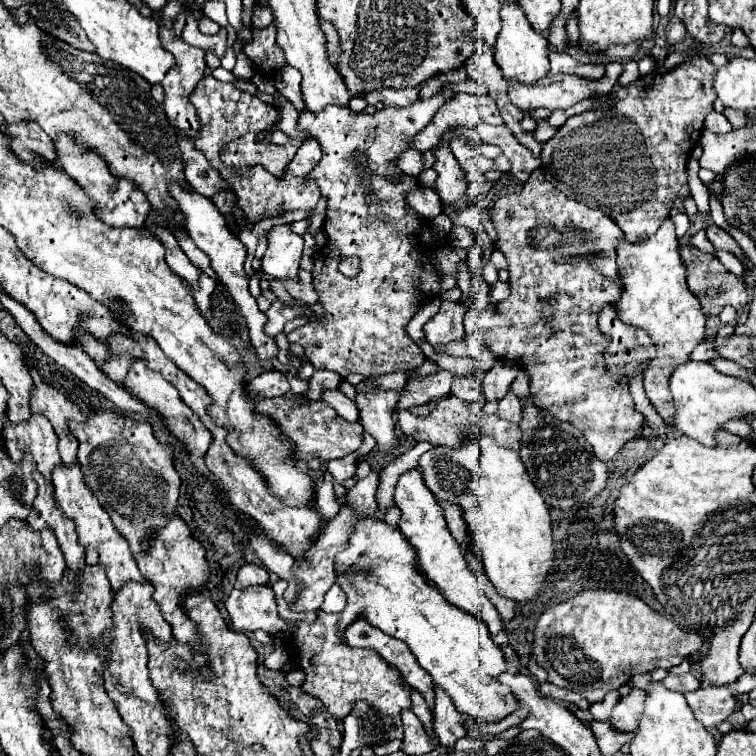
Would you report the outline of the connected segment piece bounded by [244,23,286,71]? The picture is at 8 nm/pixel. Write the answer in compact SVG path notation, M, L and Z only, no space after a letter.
M272 23L268 29L252 31L252 33L254 33L254 41L244 45L244 53L252 59L252 63L260 71L274 71L282 67L286 61L282 49L276 45L276 25Z

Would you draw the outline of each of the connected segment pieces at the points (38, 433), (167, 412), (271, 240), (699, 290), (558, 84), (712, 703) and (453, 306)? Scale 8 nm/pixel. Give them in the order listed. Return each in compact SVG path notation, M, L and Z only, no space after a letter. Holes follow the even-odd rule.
M32 413L31 418L26 423L26 429L32 437L30 455L38 463L38 471L44 475L44 479L52 481L50 473L62 461L62 457L58 453L58 445L56 445L58 435L54 433L50 421L38 413Z
M134 363L132 369L130 369L130 373L128 373L128 377L126 377L126 389L130 389L132 395L136 395L138 399L142 399L146 405L150 405L152 409L156 409L164 417L164 423L170 429L170 433L188 447L194 467L200 473L208 475L208 467L204 465L204 459L202 457L204 457L204 453L208 451L208 447L212 443L212 435L204 427L204 423L200 421L200 417L180 399L180 393L176 391L176 387L168 385L168 381L160 377L160 373L152 373L150 369L146 369L144 363Z
M276 225L268 231L268 249L262 257L262 273L286 281L298 281L304 239L290 231L288 225Z
M698 253L694 261L684 261L686 281L690 291L698 297L706 315L718 315L724 305L732 305L742 311L748 303L748 293L744 281L730 273L714 255ZM708 287L718 289L716 301L708 299L704 293Z
M608 63L604 77L598 79L598 81L590 81L590 79L582 79L578 75L566 75L566 73L544 77L538 83L532 83L532 85L526 85L526 83L520 83L520 81L508 81L508 97L510 97L510 101L516 107L526 109L526 111L538 109L538 107L548 107L552 111L566 109L566 107L582 101L582 99L590 99L594 95L606 95L606 93L610 93L610 89L614 87L614 83L620 79L622 71L624 71L622 63Z
M702 685L700 689L686 695L690 709L694 711L694 717L704 727L716 727L718 723L726 721L728 715L732 715L740 703L738 697L730 695L728 687L712 687Z
M444 301L440 311L424 325L426 339L434 347L436 353L440 353L438 351L440 345L448 345L452 341L462 341L466 337L464 315L466 315L466 309L461 301L456 303Z

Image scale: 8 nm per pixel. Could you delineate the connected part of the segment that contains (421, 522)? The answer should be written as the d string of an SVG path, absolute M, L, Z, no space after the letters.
M412 469L412 471L406 471L406 473L400 475L400 479L396 483L394 499L396 499L396 503L402 511L402 517L400 517L400 523L398 523L400 531L410 541L410 545L416 549L420 569L428 575L428 579L432 579L438 585L440 593L454 607L474 615L478 621L482 621L490 629L492 635L500 633L502 631L502 619L500 619L496 607L490 603L490 599L486 599L486 595L482 593L476 575L468 567L468 559L464 557L458 541L452 537L452 533L446 527L444 509L438 505L434 495L426 489L420 471Z

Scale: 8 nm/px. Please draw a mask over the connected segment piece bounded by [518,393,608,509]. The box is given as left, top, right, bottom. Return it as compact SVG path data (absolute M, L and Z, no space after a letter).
M532 393L526 397L526 405L522 407L520 429L522 441L518 453L522 457L522 463L526 465L532 483L536 485L536 489L540 489L544 501L550 507L570 509L578 505L588 505L592 497L606 487L608 467L594 455L584 435L570 423L556 421L546 409L536 409Z

